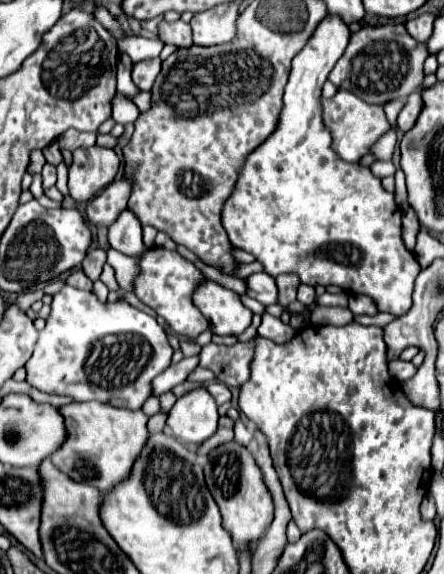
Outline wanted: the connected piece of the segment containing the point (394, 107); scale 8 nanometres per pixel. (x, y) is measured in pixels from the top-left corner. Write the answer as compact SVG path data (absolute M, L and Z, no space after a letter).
M396 99L396 101L390 101L390 103L386 103L384 105L384 111L386 111L386 117L388 117L388 121L394 125L396 123L396 117L398 117L398 113L400 113L400 109L404 107L404 103L400 101L400 99Z

